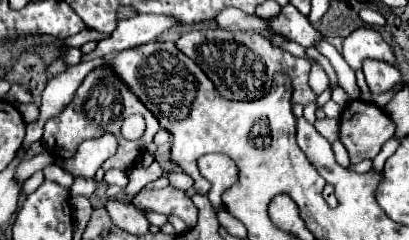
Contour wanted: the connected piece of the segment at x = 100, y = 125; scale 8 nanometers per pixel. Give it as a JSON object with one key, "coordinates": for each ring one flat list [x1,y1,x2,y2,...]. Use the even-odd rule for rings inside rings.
{"coordinates":[[102,63,100,67,94,67,94,71,90,71,86,75,86,79,82,81,74,101,68,105,68,109,64,109,60,113,60,117,54,117,46,123,44,127,44,143,46,143,46,149,50,155,56,155,56,151,64,149,62,153,66,153,64,157,70,157,76,147,86,141,86,139,96,139,104,133,112,133,118,137,118,151,114,157,110,157,102,167,104,169,120,169,120,171,126,171,134,159,140,155,140,147,150,143,156,135,156,131,160,129,158,125,158,119,154,117,154,113,150,109,144,107,144,103,130,91,130,87,112,71,110,65],[130,115,142,115,144,121,146,121,146,131,142,135,140,141,126,141,120,133,120,127,122,127,122,121]]}

